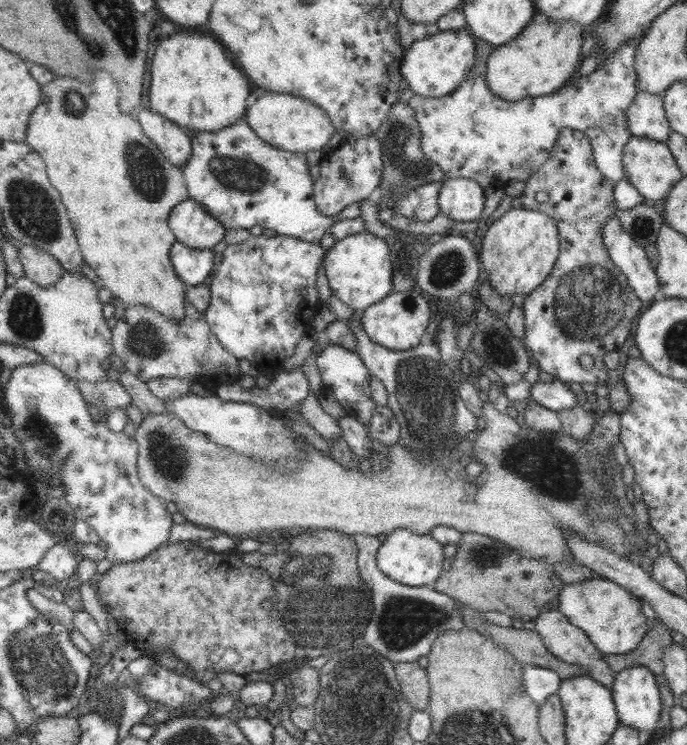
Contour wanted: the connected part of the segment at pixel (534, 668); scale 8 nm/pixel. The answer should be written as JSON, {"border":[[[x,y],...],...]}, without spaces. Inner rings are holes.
{"border":[[[535,664],[523,665],[522,671],[526,694],[539,707],[550,695],[557,694],[562,681],[557,672]]]}

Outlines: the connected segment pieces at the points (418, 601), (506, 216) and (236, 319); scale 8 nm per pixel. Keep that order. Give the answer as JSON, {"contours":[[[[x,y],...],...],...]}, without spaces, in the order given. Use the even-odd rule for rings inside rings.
{"contours":[[[[351,535],[359,548],[357,558],[358,572],[362,577],[362,582],[372,592],[373,616],[370,617],[370,622],[366,625],[363,632],[364,642],[375,652],[394,663],[410,663],[417,662],[418,658],[428,655],[431,651],[433,642],[438,638],[438,635],[448,630],[460,630],[466,628],[463,621],[463,614],[459,611],[461,603],[451,596],[438,592],[426,587],[402,585],[392,578],[384,575],[376,564],[376,555],[381,542],[376,536],[370,535]]],[[[509,208],[478,242],[483,279],[502,296],[530,294],[552,272],[560,253],[560,236],[553,218],[528,208]]],[[[281,234],[274,238],[252,235],[240,244],[229,244],[218,257],[216,268],[210,277],[210,306],[203,312],[209,329],[220,344],[237,359],[254,360],[259,372],[274,374],[282,369],[282,363],[294,356],[300,339],[313,330],[313,318],[322,307],[316,277],[323,256],[325,250],[319,244]]]]}

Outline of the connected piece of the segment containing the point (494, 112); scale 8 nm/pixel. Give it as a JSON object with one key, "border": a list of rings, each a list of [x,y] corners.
{"border":[[[642,37],[626,41],[611,56],[606,56],[593,73],[584,77],[578,74],[568,84],[545,96],[527,97],[515,102],[502,100],[489,89],[485,74],[464,79],[464,82],[447,96],[433,98],[415,95],[408,105],[414,111],[419,124],[424,154],[450,179],[462,177],[475,180],[483,188],[506,187],[513,180],[526,182],[548,160],[550,151],[558,140],[560,129],[572,128],[591,137],[596,168],[608,180],[615,183],[624,179],[622,153],[632,135],[628,128],[626,112],[639,91],[634,59],[640,40]]]}

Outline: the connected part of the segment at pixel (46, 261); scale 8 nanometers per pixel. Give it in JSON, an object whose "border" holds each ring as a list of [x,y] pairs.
{"border":[[[24,245],[19,250],[25,276],[36,284],[50,286],[64,274],[62,265],[47,252],[32,245]]]}

